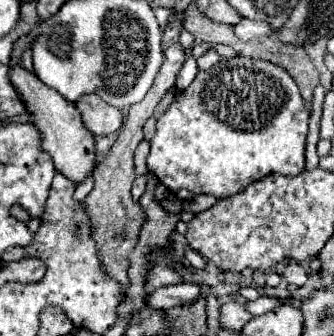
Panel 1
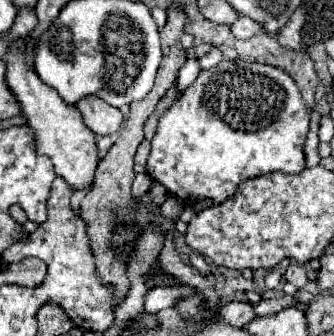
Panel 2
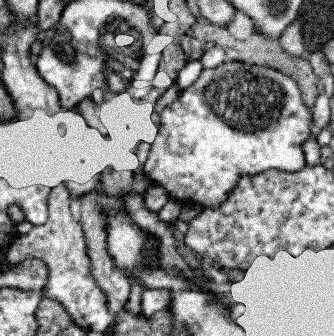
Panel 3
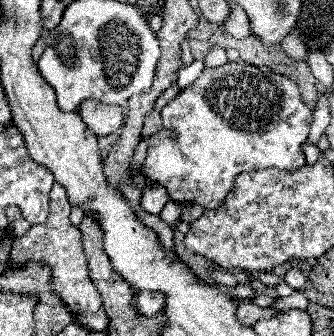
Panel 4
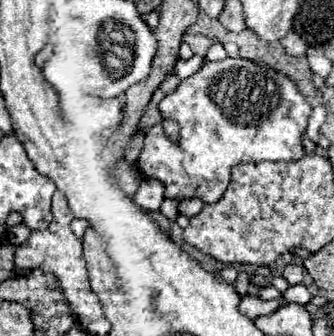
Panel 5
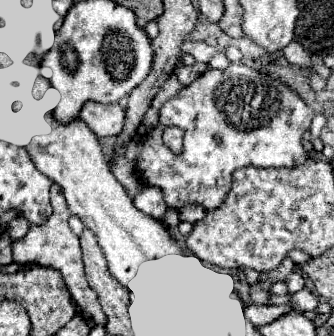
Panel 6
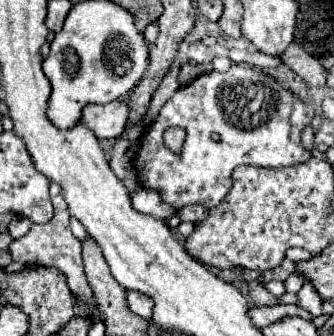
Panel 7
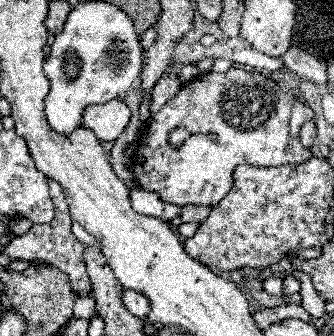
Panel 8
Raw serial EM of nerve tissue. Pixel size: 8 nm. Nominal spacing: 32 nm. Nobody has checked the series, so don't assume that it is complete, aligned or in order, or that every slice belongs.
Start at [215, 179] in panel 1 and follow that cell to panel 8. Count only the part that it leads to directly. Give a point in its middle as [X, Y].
[239, 117]

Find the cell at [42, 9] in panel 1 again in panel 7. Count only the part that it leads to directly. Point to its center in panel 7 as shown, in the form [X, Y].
[59, 8]

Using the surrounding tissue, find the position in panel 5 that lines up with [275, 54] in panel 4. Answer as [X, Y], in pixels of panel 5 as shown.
[274, 48]

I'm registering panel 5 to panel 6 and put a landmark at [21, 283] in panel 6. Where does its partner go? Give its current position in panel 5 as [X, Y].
[22, 289]

